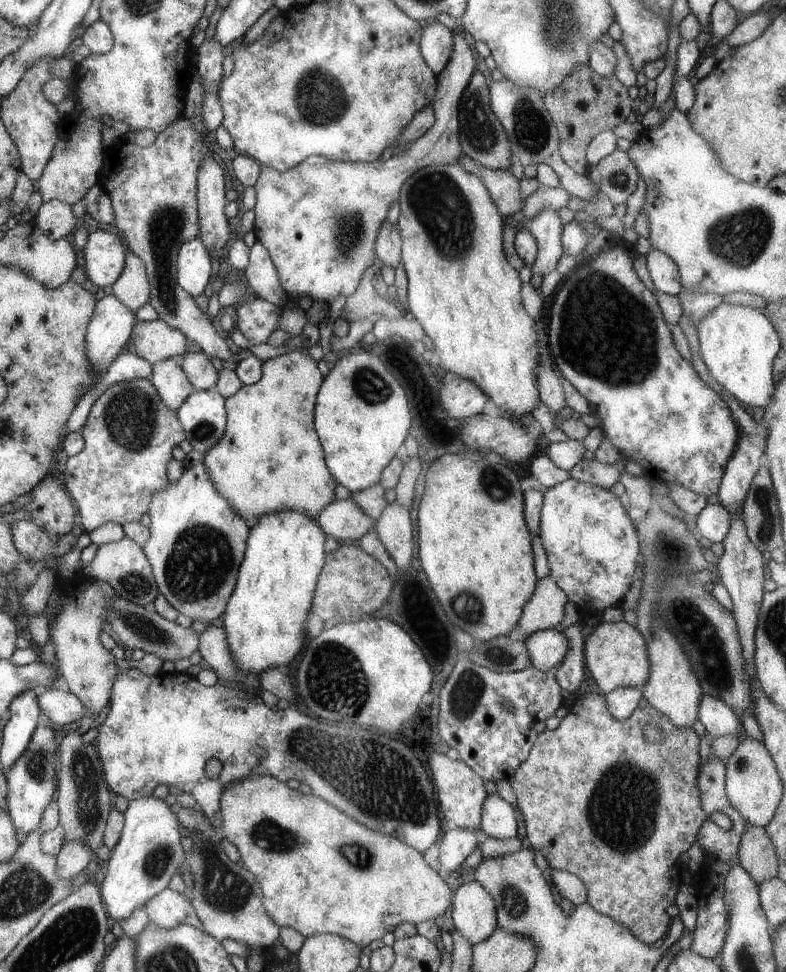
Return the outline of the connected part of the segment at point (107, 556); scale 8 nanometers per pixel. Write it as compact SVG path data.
M126 535L118 542L99 545L94 559L82 567L82 574L107 582L118 596L143 607L151 607L155 596L161 593L153 575L152 565L142 546Z

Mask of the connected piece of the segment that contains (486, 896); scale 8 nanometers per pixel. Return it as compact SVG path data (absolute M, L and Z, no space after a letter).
M476 879L463 883L451 896L452 922L473 946L486 940L497 926L494 897Z

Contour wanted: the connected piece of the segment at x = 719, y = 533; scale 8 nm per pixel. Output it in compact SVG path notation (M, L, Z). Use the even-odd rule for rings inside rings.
M709 504L697 516L697 530L701 537L713 542L724 542L732 526L731 514L721 504Z

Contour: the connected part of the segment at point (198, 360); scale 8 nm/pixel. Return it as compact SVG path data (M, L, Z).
M189 347L183 355L184 360L181 367L190 379L193 387L196 390L214 388L219 371L210 361L211 357L195 347Z

